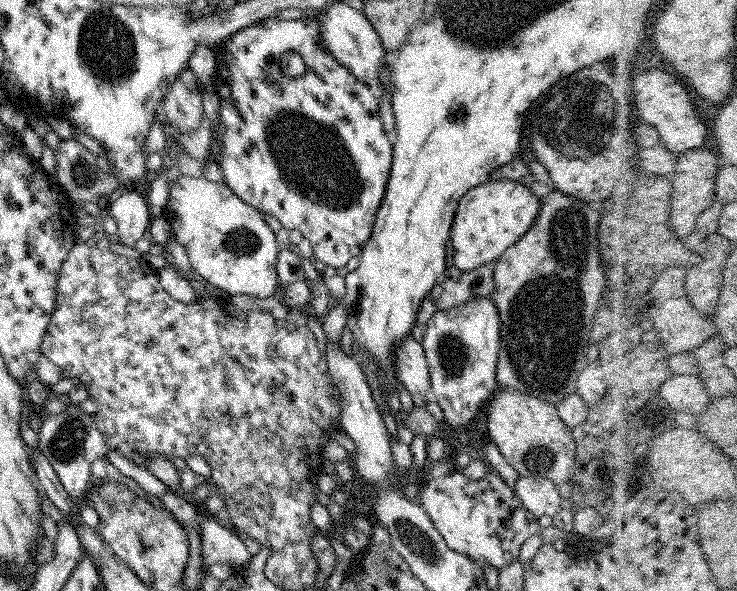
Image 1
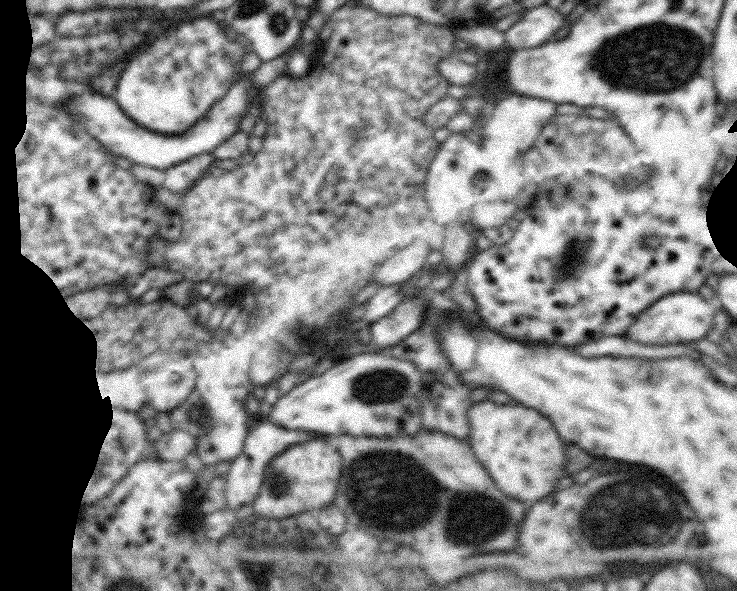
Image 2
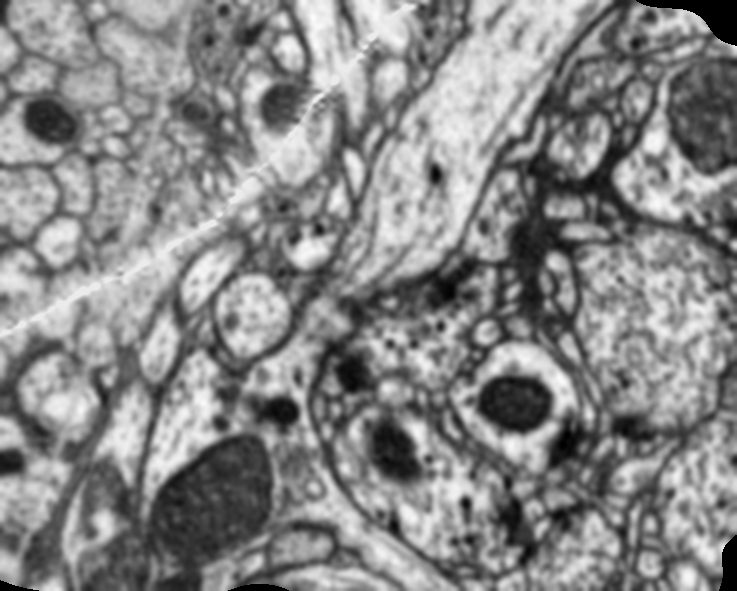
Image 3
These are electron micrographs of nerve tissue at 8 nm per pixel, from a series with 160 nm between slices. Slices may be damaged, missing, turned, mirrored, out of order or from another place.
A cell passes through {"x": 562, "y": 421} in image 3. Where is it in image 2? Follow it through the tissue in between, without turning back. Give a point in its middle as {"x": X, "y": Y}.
{"x": 467, "y": 180}

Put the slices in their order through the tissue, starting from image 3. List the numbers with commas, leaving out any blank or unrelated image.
3, 1, 2

